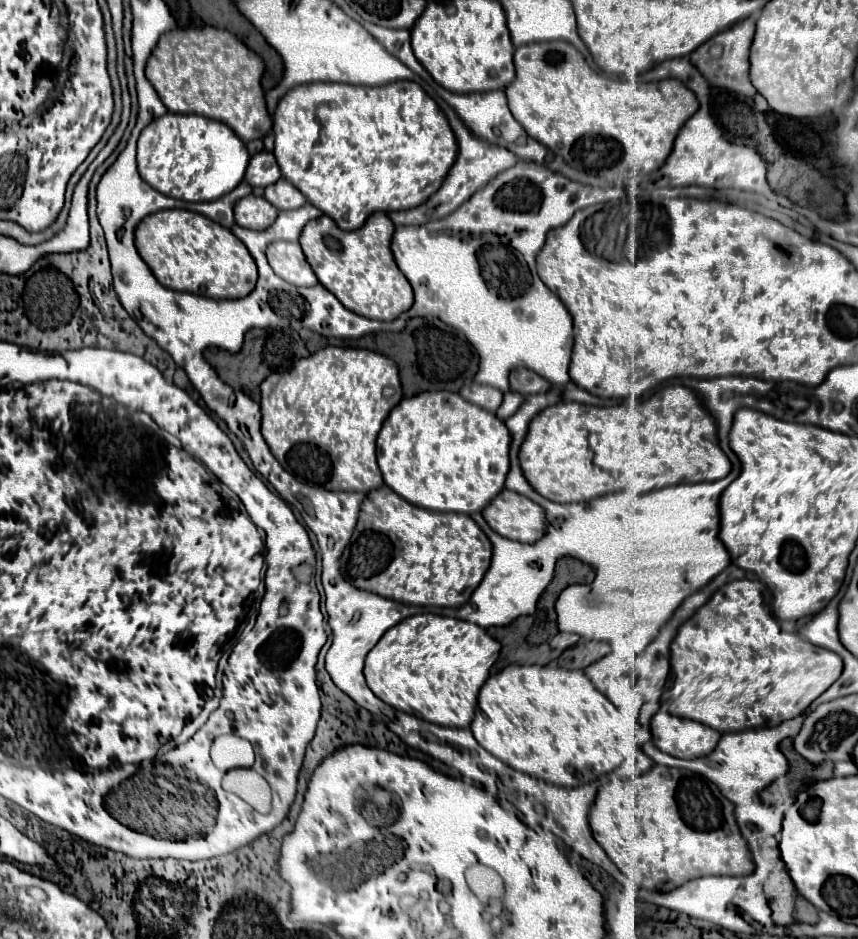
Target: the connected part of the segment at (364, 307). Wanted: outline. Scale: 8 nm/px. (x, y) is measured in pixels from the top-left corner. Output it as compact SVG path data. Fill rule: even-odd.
M372 214L366 220L366 226L354 232L340 230L330 216L320 216L304 226L300 246L320 284L328 288L348 310L372 320L396 320L402 312L412 308L414 294L390 250L394 230L396 228L386 214ZM326 236L336 238L340 242L340 250L332 250L326 244Z

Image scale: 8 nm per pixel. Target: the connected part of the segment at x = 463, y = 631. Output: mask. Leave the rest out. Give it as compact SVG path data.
M416 614L392 626L380 638L380 642L366 656L364 676L370 690L392 708L412 716L420 716L440 726L468 728L474 718L478 692L484 680L488 678L492 664L498 660L498 654L500 654L500 642L494 640L484 628L480 628L474 622L438 614Z

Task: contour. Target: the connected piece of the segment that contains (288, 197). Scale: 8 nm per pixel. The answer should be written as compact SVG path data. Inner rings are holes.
M280 178L276 184L268 186L264 190L264 198L274 204L278 210L296 210L300 206L306 204L306 198L298 192L298 188L294 188L288 180Z

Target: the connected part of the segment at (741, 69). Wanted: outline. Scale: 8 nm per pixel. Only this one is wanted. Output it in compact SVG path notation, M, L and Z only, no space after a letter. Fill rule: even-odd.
M746 18L746 22L740 22L738 26L732 26L730 30L724 30L722 34L716 34L708 42L704 42L698 50L694 50L694 54L690 54L694 66L698 66L702 76L712 86L726 88L726 90L732 90L742 96L756 96L758 94L750 82L750 60L748 60L754 32L756 32L754 22L756 22L756 18Z

